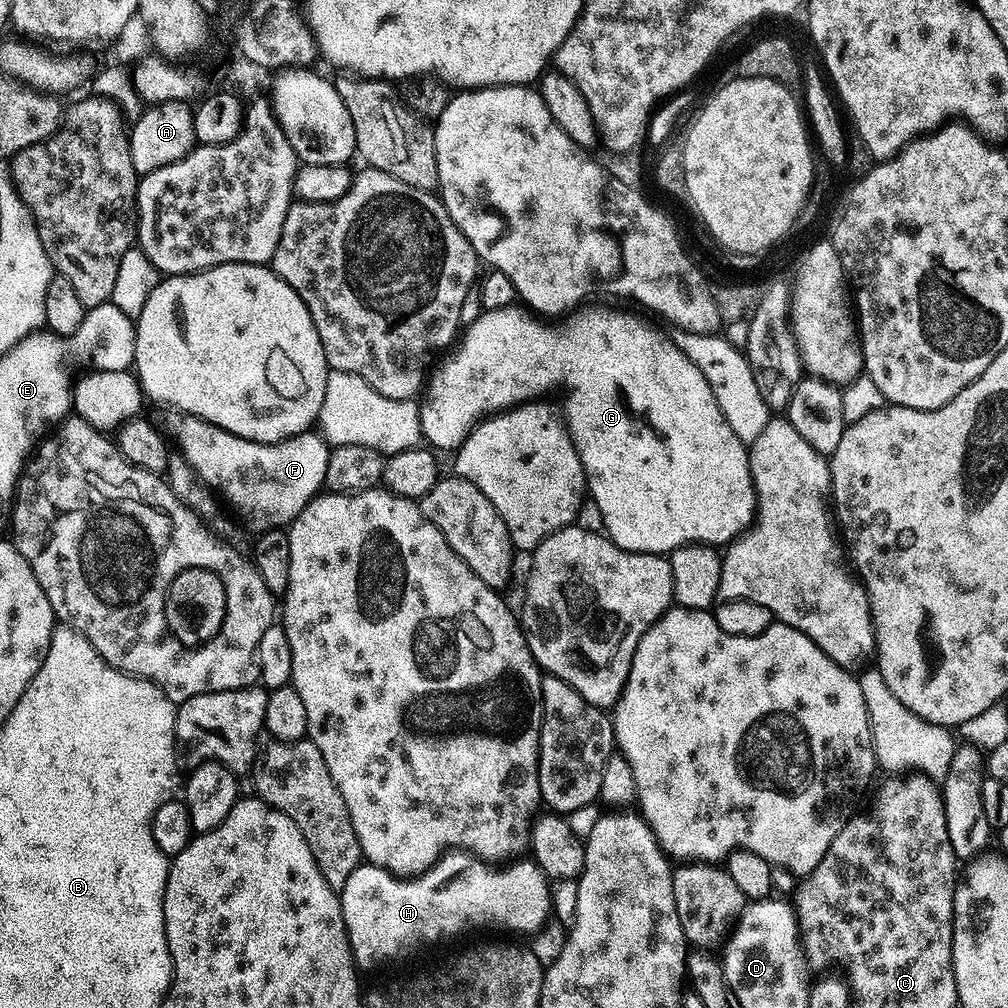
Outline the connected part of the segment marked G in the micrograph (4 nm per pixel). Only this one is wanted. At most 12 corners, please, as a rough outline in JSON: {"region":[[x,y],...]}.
{"region":[[604,304],[463,329],[421,437],[564,391],[619,548],[727,545],[748,448],[702,370]]}

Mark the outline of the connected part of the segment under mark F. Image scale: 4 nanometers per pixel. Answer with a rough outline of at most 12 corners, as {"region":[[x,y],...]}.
{"region":[[175,410],[162,428],[252,534],[324,485],[319,431],[263,444]]}

